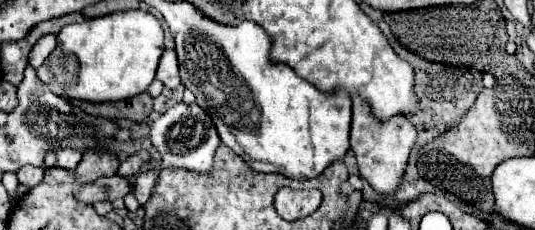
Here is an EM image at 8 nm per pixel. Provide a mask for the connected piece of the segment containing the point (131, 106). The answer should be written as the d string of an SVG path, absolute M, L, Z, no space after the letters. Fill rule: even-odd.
M140 93L136 97L130 97L130 99L124 99L124 101L114 101L114 103L88 103L88 101L72 101L68 99L72 105L76 105L78 109L84 109L86 113L92 113L94 117L108 117L108 119L130 119L130 121L144 121L150 111L152 111L152 97L148 93Z

